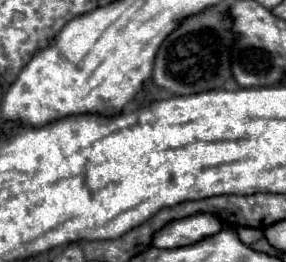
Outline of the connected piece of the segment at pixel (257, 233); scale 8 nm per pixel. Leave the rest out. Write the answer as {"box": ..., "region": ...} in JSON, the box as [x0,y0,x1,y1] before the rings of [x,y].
{"box":[238,228,264,244],"region":[[[238,228],[238,236],[244,244],[252,244],[254,240],[260,240],[264,234],[262,230],[254,230],[254,228]]]}

